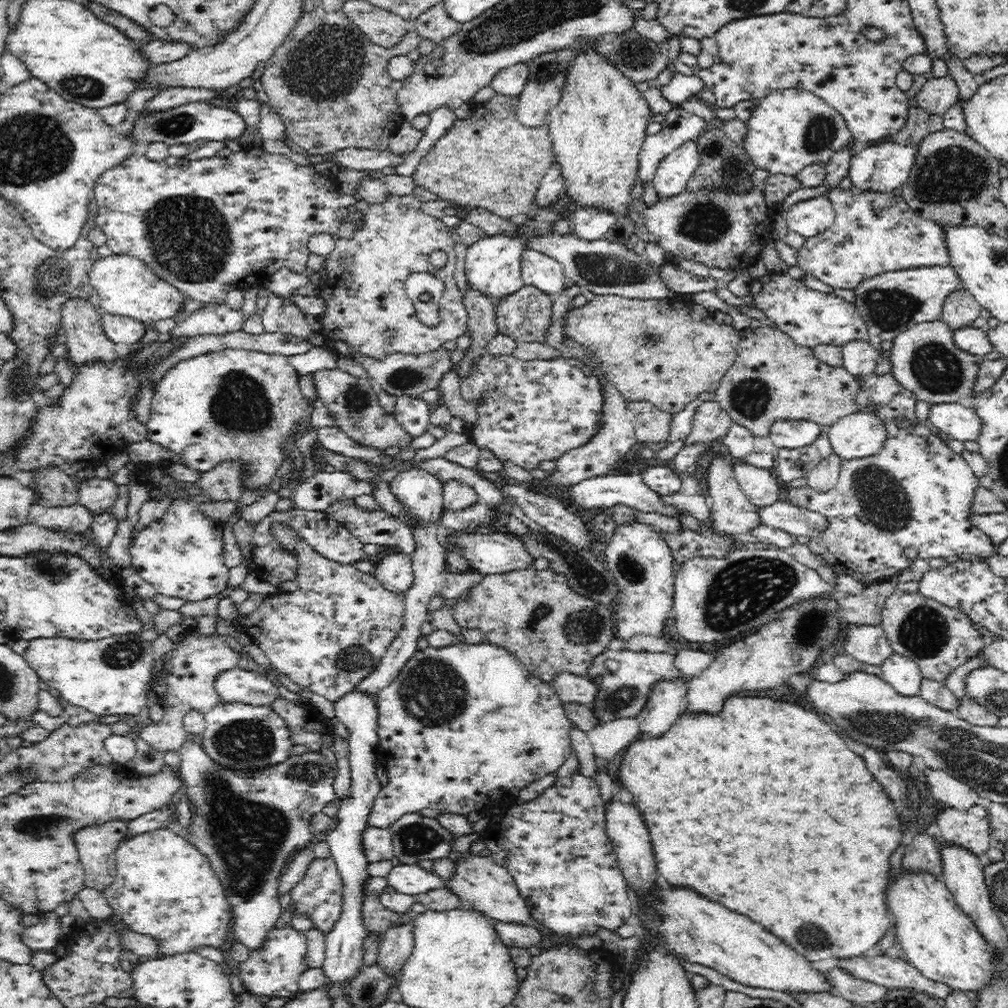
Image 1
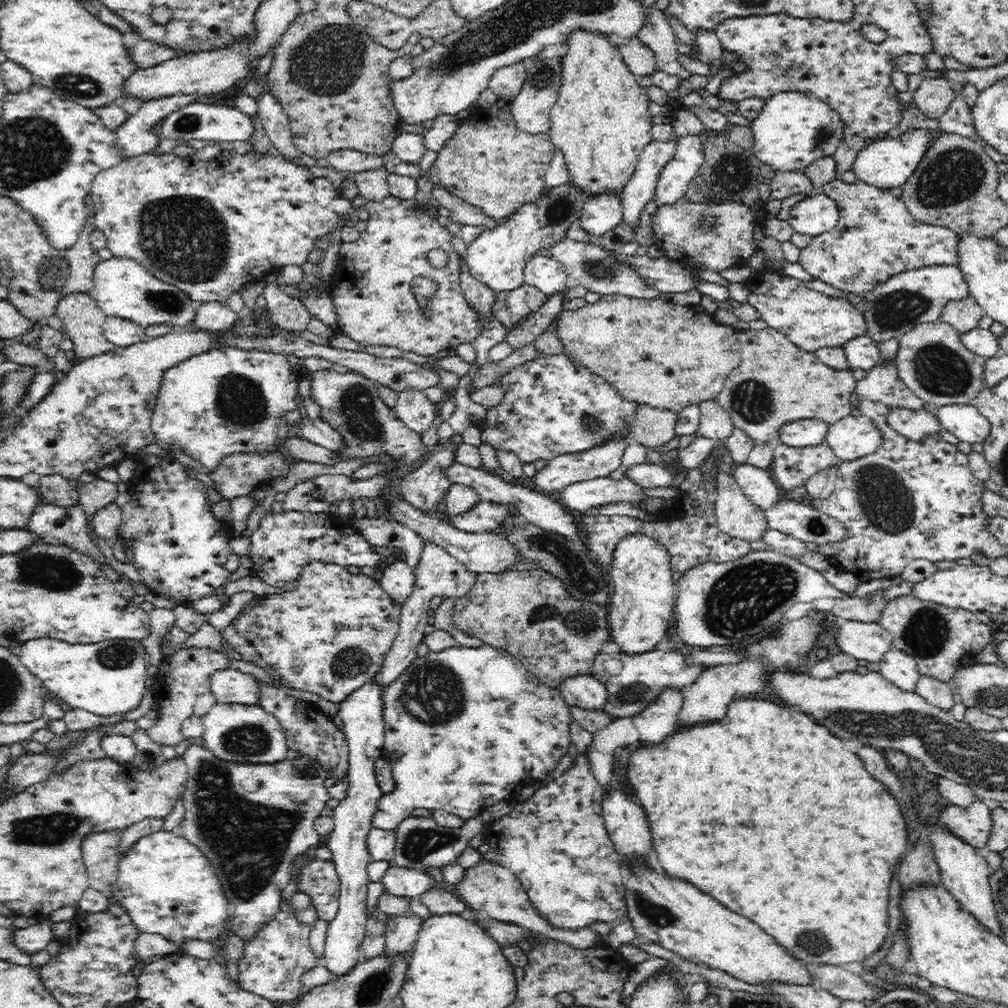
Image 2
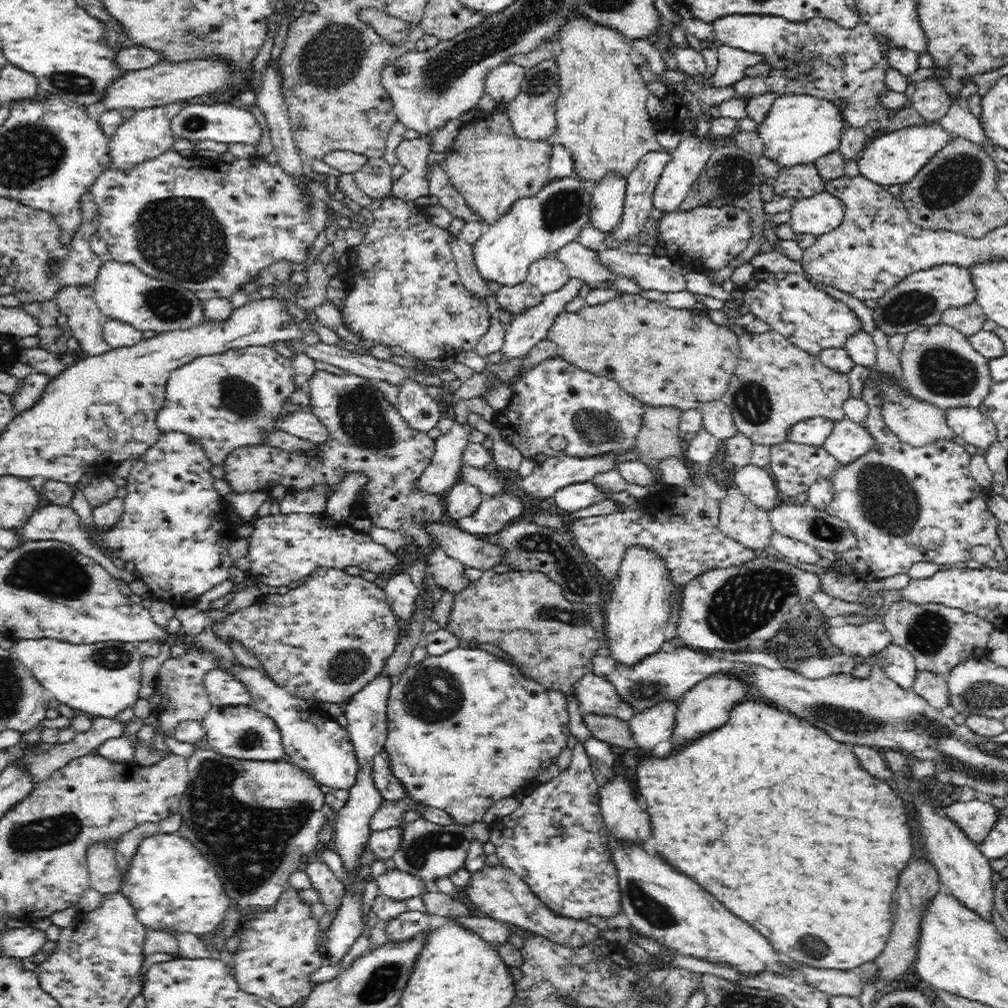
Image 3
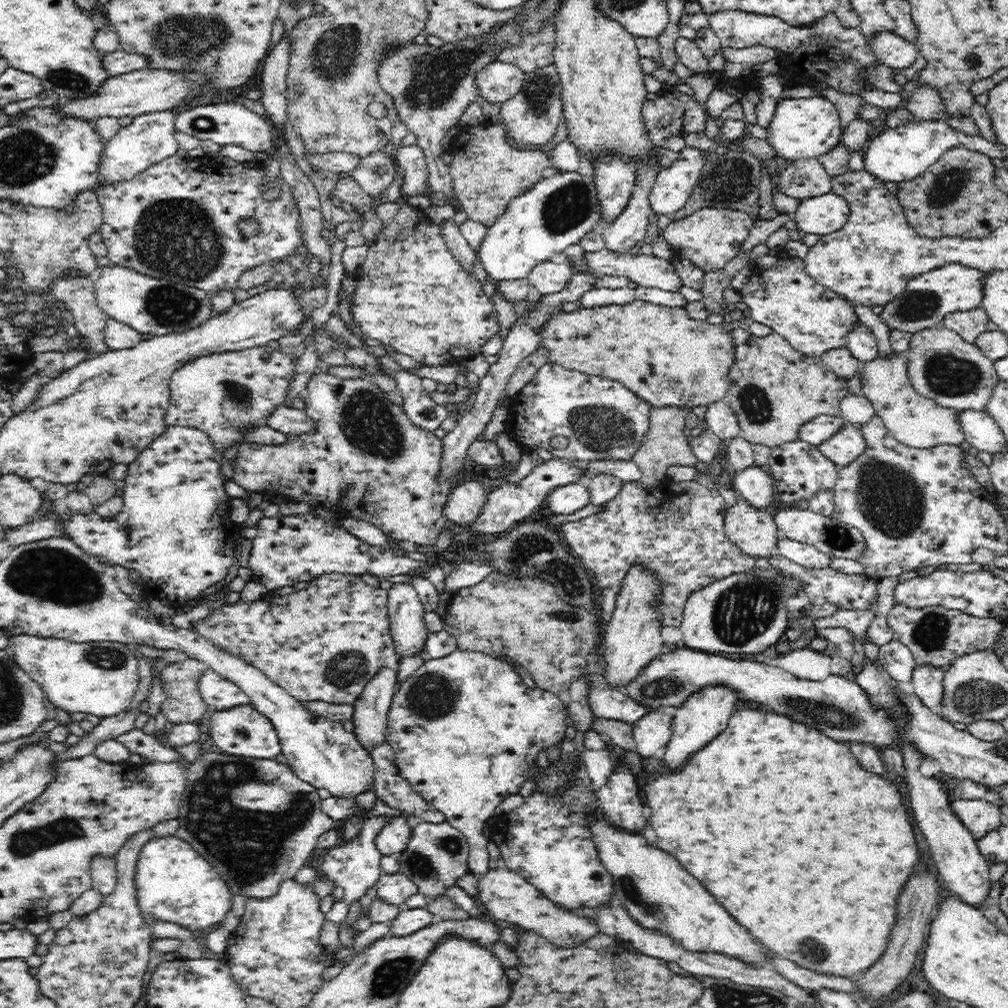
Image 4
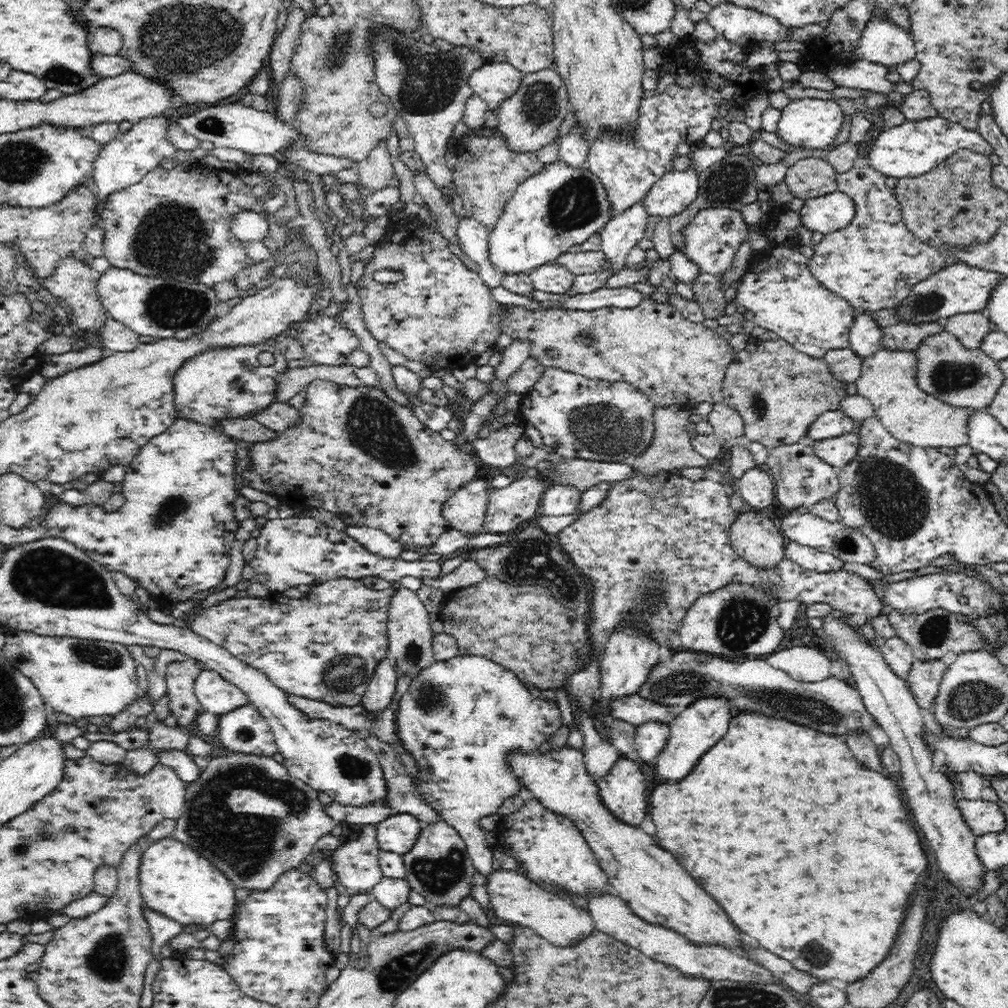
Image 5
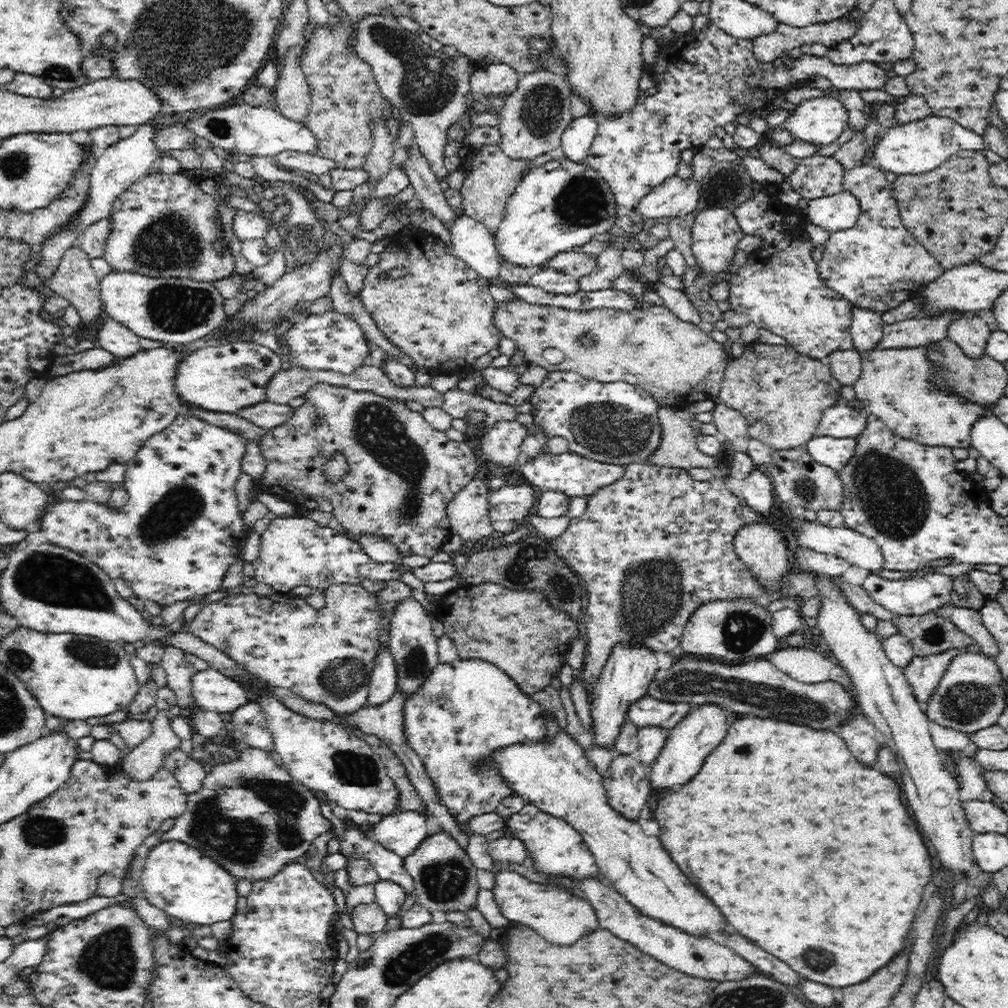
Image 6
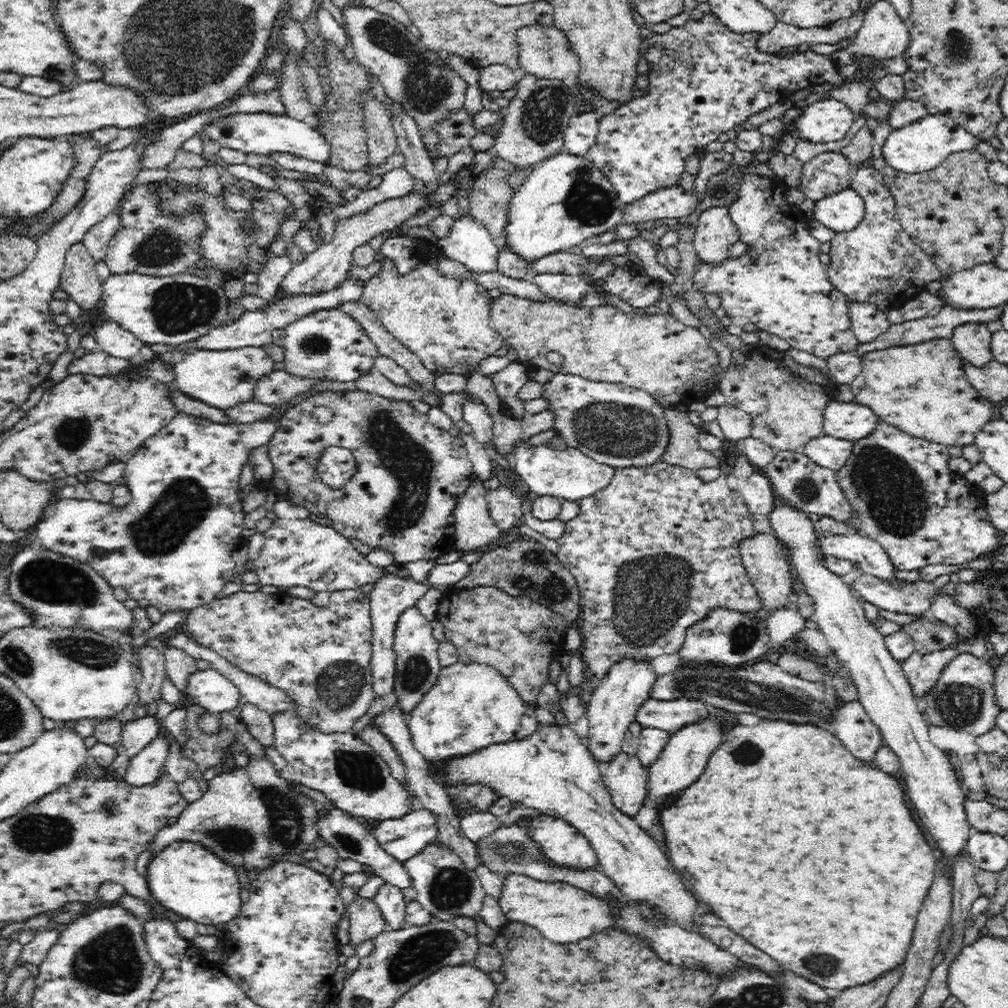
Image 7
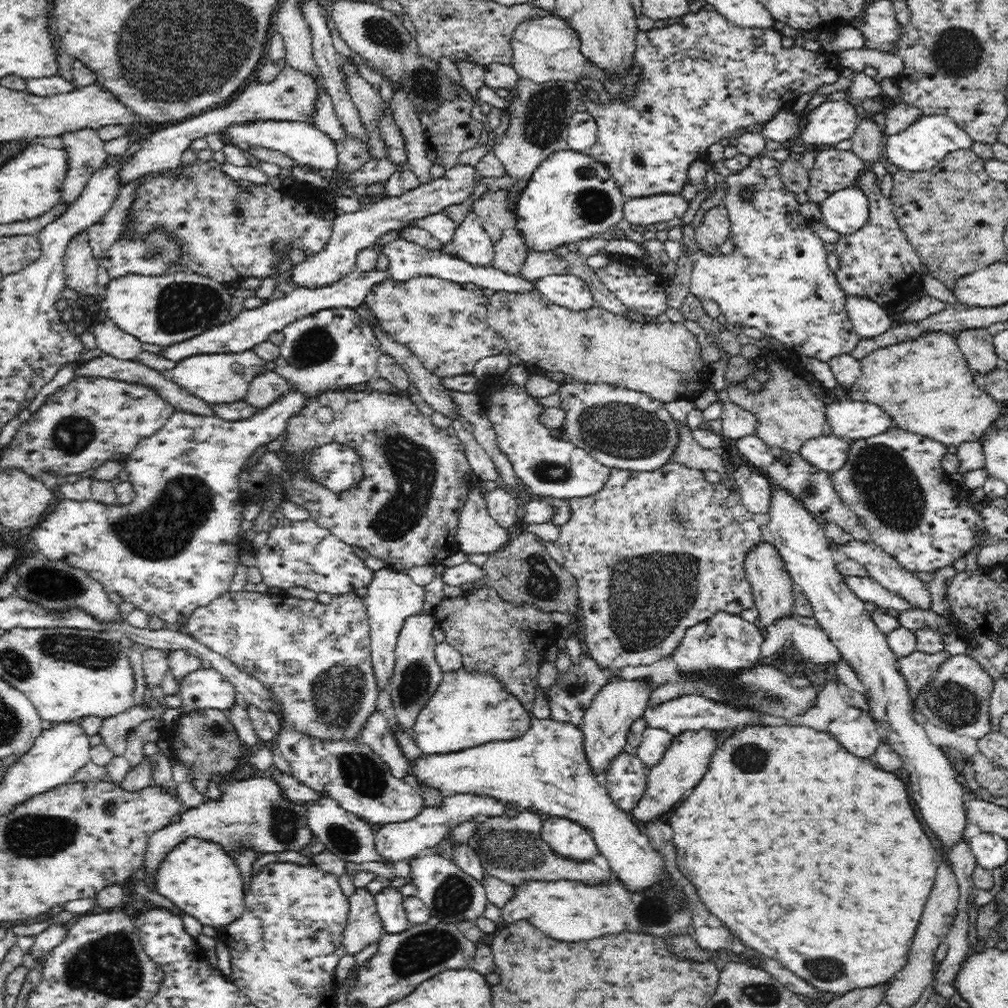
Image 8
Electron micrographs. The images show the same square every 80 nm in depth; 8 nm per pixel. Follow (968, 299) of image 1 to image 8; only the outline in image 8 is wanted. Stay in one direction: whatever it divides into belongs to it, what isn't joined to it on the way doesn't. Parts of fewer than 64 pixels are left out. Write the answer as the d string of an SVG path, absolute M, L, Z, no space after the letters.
M964 328L954 336L957 346L973 372L988 372L1000 365L993 346L993 335L987 328Z

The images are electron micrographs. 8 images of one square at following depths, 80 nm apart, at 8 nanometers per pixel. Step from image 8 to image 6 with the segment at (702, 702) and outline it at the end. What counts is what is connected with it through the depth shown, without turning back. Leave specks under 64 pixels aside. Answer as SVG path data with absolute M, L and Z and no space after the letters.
M644 695L626 706L624 718L633 722L638 728L661 726L670 729L691 707L691 705L682 703L672 704L658 701Z

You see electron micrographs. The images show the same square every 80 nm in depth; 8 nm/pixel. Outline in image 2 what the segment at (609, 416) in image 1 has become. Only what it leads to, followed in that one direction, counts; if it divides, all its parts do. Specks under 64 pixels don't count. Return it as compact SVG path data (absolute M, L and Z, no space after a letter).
M626 424L620 430L614 430L608 438L604 438L602 442L596 442L594 446L586 448L586 450L578 450L578 452L568 452L547 461L547 465L537 471L534 476L533 484L544 493L552 494L554 491L559 492L567 486L582 482L592 478L600 478L611 476L614 470L620 468L622 456L626 452L626 448L632 443L632 433L629 424Z

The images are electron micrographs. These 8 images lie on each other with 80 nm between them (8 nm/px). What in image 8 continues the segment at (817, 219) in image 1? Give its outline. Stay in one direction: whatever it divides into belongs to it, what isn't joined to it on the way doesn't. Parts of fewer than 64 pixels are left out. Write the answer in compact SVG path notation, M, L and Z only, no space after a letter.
M857 186L833 192L819 203L821 220L838 234L858 230L868 218L868 201Z

